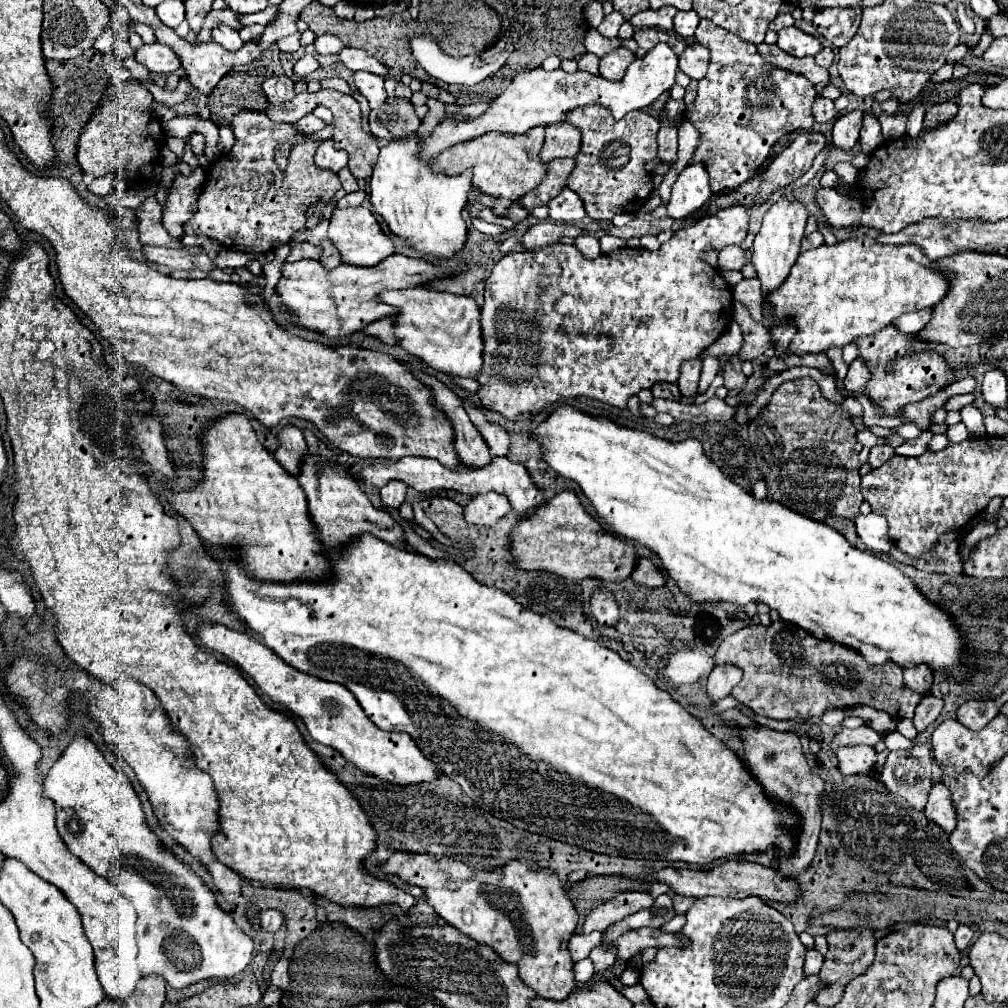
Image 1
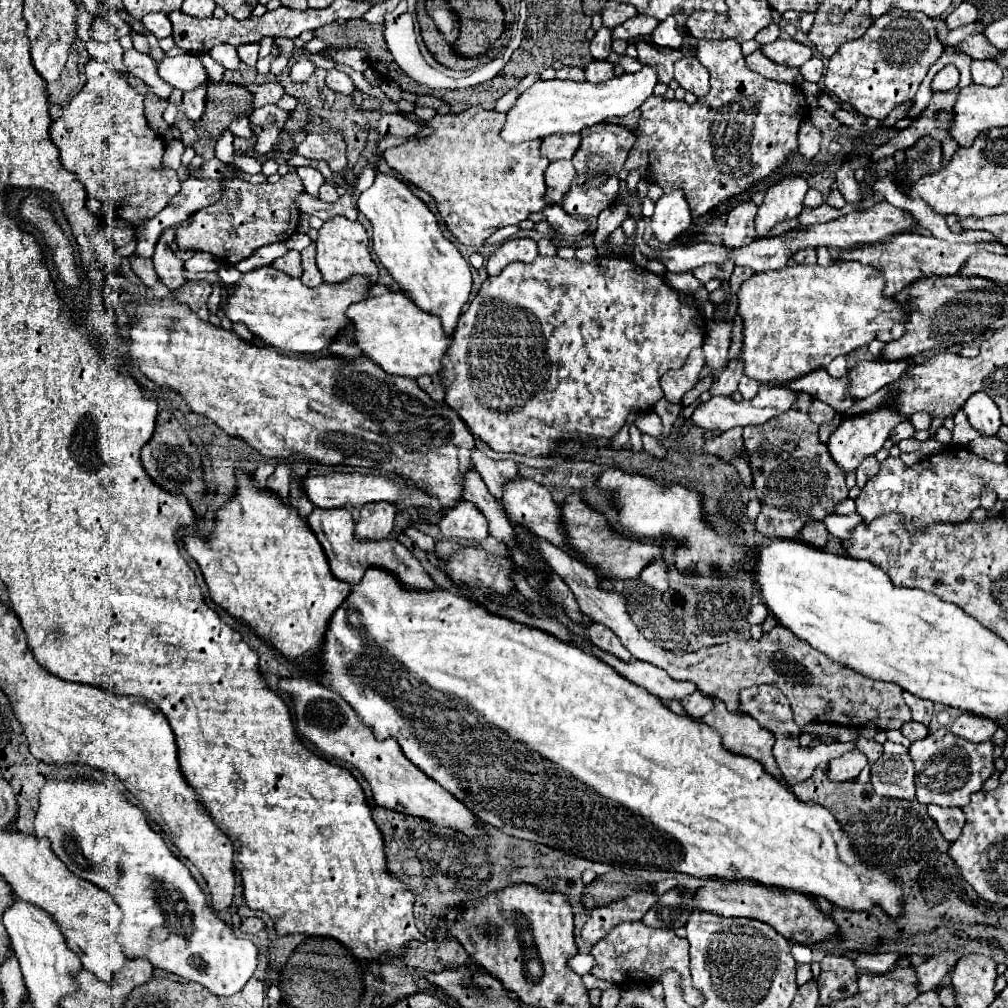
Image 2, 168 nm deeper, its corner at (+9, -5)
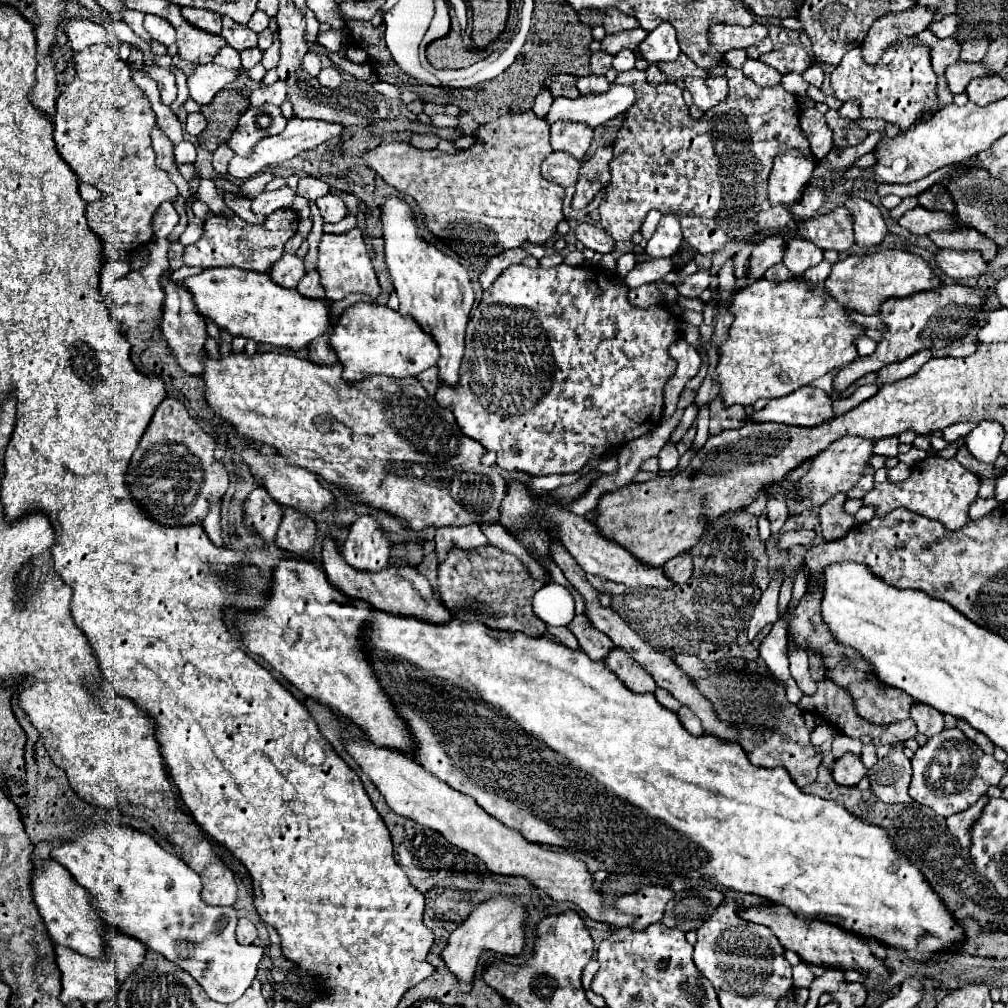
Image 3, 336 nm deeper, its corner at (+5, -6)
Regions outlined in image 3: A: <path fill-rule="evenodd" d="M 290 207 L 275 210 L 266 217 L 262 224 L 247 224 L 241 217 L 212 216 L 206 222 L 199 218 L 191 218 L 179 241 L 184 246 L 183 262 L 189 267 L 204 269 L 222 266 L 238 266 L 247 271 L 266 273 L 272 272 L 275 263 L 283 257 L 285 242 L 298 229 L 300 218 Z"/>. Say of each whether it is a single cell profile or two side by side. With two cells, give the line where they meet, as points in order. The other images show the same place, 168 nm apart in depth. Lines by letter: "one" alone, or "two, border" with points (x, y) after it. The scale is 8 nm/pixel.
A: two, border (204, 222), (200, 238), (184, 246)

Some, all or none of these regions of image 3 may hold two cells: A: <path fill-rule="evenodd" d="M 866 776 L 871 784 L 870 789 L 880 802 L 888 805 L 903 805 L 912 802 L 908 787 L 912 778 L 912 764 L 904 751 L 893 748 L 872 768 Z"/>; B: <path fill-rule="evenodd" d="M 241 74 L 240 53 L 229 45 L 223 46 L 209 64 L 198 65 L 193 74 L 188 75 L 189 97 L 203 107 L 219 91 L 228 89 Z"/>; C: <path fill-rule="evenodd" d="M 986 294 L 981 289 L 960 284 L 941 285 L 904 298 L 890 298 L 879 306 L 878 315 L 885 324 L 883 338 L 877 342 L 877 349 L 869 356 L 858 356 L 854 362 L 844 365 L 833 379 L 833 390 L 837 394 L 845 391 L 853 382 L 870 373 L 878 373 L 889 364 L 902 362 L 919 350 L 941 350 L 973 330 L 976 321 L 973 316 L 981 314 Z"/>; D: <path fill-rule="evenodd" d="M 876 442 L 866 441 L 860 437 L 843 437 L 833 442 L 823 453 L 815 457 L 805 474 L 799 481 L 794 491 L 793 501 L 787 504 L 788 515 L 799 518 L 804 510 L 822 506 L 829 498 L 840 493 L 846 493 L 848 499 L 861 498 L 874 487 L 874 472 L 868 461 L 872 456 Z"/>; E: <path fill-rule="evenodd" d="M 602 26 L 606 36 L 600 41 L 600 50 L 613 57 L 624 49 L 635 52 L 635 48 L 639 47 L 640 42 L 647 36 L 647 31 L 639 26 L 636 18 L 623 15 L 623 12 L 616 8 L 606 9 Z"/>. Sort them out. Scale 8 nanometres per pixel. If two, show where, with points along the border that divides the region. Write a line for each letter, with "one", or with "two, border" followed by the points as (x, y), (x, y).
A: one
B: two, border (211, 61), (227, 68), (241, 70)
C: one
D: two, border (868, 466), (861, 472), (858, 479), (846, 493)
E: two, border (640, 27), (623, 31), (606, 34)

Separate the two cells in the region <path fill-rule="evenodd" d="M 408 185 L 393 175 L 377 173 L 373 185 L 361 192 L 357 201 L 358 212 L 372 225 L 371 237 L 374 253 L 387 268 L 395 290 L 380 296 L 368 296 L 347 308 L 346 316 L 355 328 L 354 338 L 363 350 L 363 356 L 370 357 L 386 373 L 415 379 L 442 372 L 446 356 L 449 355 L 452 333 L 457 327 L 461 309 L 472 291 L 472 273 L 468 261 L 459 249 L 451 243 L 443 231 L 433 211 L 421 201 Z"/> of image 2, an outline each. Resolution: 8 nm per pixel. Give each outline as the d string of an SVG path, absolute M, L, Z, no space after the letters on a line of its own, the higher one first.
M377 173L373 185L359 195L358 212L372 225L374 253L389 271L393 285L397 283L396 289L423 311L437 315L446 333L452 334L472 291L470 265L443 235L433 211L407 186L393 175Z
M395 289L384 295L363 298L347 308L346 316L356 330L354 338L357 346L363 350L363 356L370 357L371 361L377 363L386 373L417 380L419 377L442 372L453 342L452 334L446 333L437 315L420 309L420 306L415 305L400 290Z

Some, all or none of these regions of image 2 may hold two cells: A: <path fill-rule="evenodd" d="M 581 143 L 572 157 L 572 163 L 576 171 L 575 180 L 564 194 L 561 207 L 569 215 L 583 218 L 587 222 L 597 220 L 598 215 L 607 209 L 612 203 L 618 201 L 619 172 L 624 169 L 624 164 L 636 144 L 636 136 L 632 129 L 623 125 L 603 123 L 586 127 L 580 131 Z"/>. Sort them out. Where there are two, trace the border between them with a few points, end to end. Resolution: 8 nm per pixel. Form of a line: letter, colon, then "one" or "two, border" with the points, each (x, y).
A: one

